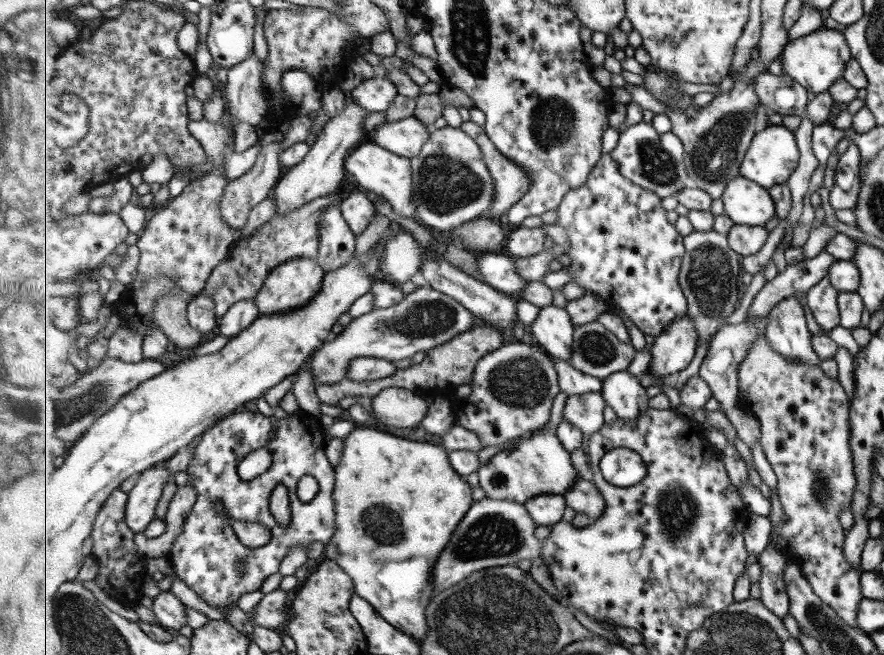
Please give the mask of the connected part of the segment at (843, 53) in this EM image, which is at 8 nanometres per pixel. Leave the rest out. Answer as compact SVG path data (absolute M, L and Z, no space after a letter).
M822 26L803 38L789 41L780 56L780 61L786 74L799 82L810 96L815 96L828 91L842 78L845 66L851 58L844 34Z

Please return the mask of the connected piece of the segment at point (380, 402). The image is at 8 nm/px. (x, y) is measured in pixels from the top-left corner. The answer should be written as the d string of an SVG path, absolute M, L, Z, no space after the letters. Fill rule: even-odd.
M389 387L372 398L374 418L385 425L413 428L420 425L430 410L421 394L406 388Z

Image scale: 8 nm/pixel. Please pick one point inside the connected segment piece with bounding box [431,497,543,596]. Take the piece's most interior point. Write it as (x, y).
(494, 533)

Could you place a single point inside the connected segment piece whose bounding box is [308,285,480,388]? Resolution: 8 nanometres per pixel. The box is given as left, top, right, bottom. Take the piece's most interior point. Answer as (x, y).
(424, 319)

